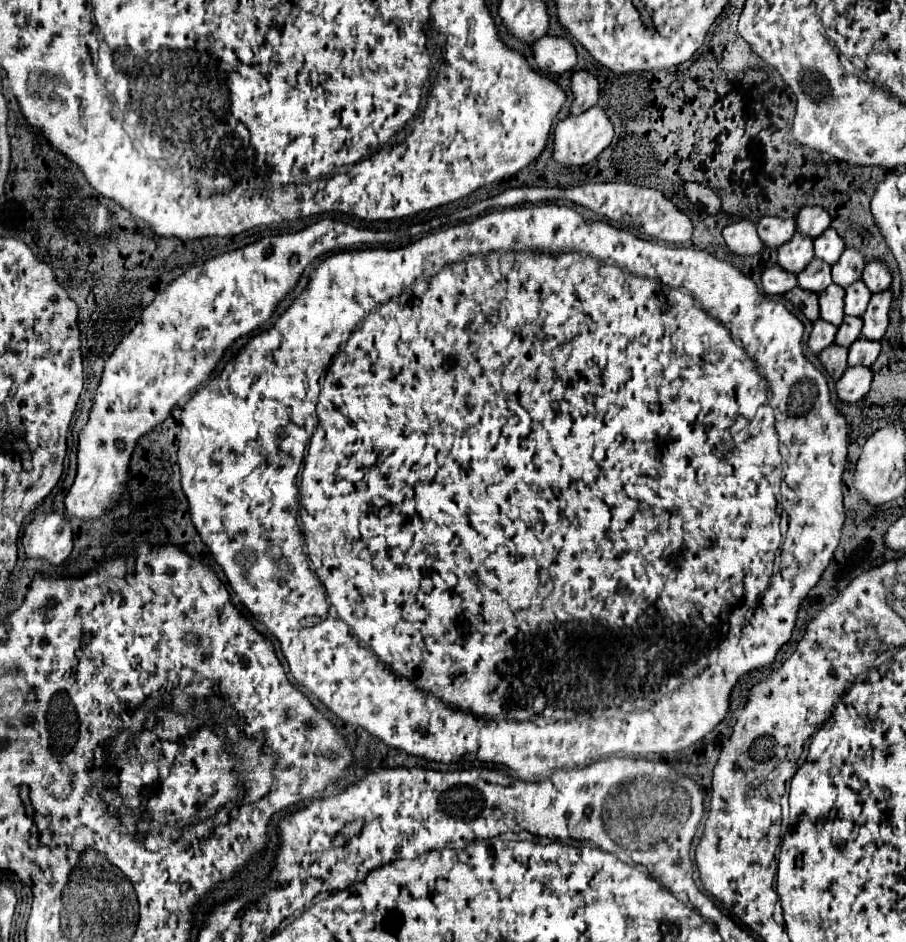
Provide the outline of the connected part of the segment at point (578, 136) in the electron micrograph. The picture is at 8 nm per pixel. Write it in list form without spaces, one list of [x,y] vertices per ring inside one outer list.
[[[594,106],[582,116],[568,116],[554,130],[554,160],[564,166],[584,166],[592,162],[614,136],[614,128],[604,110]]]

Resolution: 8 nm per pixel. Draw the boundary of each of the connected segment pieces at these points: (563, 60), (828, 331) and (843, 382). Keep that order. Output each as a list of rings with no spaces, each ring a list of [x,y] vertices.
[[[544,36],[534,46],[534,60],[542,74],[562,74],[576,64],[576,50],[564,38]]]
[[[818,318],[812,326],[810,338],[808,338],[808,348],[812,354],[820,354],[824,348],[828,348],[834,342],[834,334],[836,334],[836,326],[832,326],[830,322]]]
[[[866,366],[846,368],[844,376],[836,382],[838,400],[846,402],[846,404],[856,404],[858,400],[862,400],[868,394],[870,382],[872,382],[870,368],[866,368]]]

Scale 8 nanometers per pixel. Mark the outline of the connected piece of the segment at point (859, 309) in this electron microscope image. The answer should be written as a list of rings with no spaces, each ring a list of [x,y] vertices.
[[[862,280],[854,282],[852,286],[846,288],[846,298],[844,298],[844,314],[846,316],[864,316],[866,306],[870,302],[872,292],[866,288],[866,284]]]

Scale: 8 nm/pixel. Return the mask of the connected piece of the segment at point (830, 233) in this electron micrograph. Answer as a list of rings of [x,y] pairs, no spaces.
[[[828,228],[822,236],[818,236],[814,240],[814,252],[816,252],[816,258],[824,260],[826,264],[836,264],[836,260],[842,256],[844,252],[844,242],[842,238],[836,234],[834,228]]]

